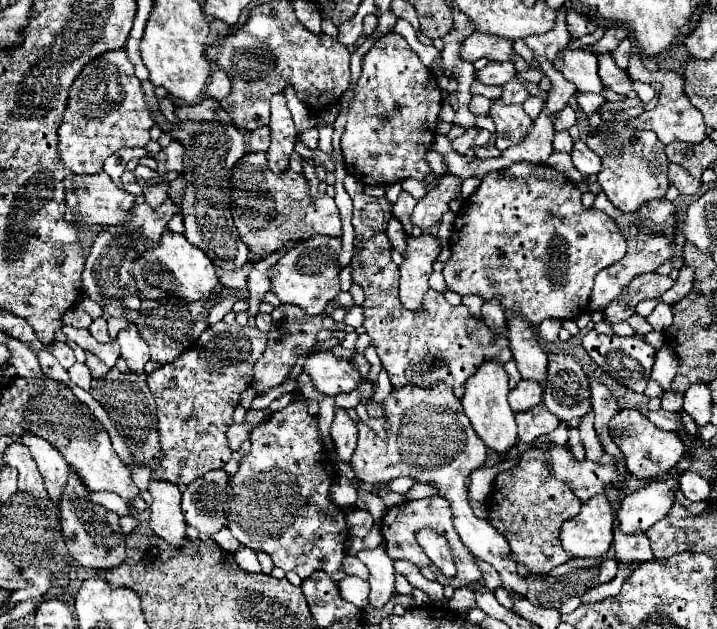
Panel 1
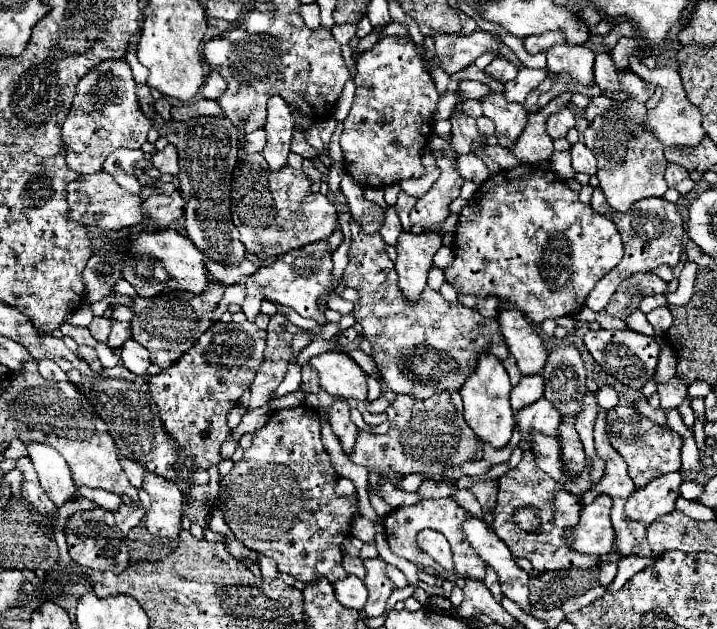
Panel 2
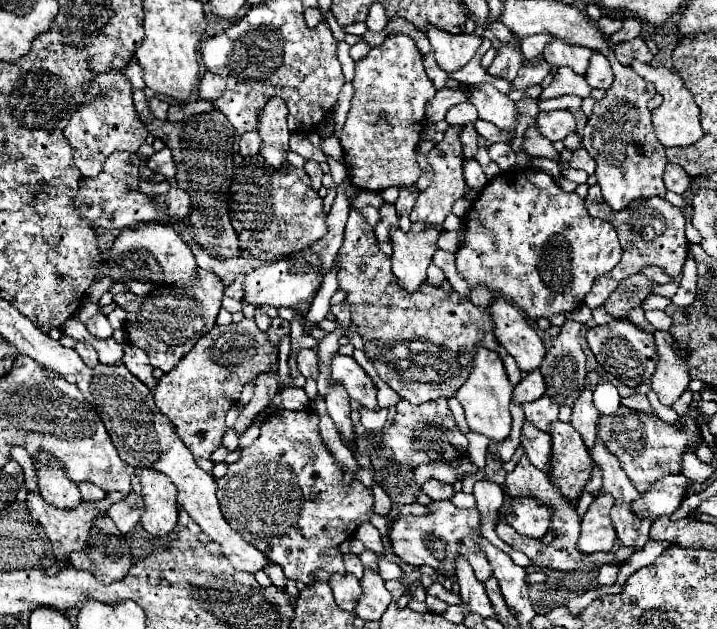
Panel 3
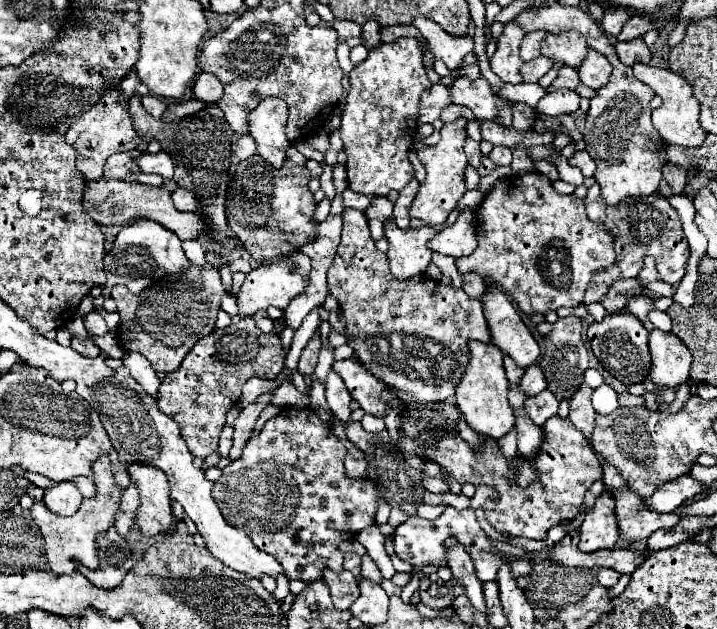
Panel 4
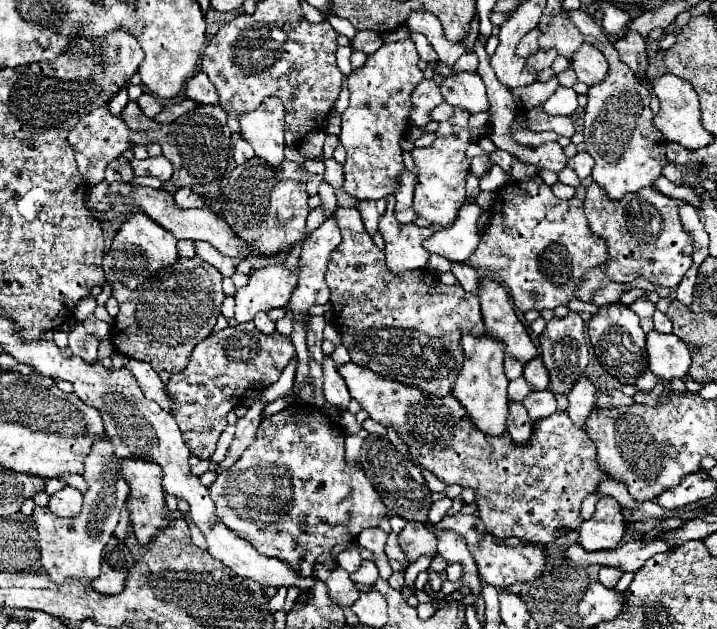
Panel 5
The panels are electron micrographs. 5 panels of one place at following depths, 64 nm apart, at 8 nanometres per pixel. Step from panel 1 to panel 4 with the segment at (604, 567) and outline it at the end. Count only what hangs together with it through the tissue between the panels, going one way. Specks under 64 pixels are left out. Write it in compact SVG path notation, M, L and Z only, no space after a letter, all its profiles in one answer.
M600 568L600 570L598 570L598 582L600 582L604 588L614 586L614 584L618 582L618 578L620 578L620 572L616 572L616 570L612 570L612 568Z

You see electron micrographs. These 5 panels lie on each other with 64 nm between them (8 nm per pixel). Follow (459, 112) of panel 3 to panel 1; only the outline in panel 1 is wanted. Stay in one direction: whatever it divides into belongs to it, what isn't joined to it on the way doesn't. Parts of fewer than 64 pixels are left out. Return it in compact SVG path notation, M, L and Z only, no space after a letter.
M474 96L470 100L470 110L472 114L482 114L482 116L488 116L488 110L490 110L490 100L484 98L484 96Z

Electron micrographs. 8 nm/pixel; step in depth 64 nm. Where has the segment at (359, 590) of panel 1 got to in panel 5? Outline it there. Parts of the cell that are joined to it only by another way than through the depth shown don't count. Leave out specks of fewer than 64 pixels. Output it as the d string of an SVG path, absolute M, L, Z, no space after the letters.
M316 564L314 574L316 574L316 578L320 578L322 582L326 582L326 586L328 586L328 590L330 590L330 598L332 598L340 608L348 608L348 606L352 606L352 604L358 600L360 592L358 592L356 584L352 582L350 574L344 572L342 568L328 570L326 566Z

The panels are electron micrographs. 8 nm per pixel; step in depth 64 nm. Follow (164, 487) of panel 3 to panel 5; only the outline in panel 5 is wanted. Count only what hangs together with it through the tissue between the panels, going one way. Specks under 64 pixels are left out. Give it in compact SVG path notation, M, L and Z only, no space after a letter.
M124 460L122 462L122 476L126 478L128 486L130 486L130 520L132 520L132 528L134 534L138 538L140 544L144 544L146 540L150 540L158 530L166 528L168 524L168 508L166 508L166 500L164 500L164 488L162 488L162 470L158 464L154 462L146 462L146 460Z

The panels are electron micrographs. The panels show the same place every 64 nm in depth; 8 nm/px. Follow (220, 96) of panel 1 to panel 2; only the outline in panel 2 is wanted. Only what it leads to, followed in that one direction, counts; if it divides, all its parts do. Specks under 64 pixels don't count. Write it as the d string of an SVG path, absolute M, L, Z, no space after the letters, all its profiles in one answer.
M210 72L208 74L208 78L206 78L206 84L202 86L202 96L204 98L210 98L210 100L218 100L222 94L224 94L224 90L228 88L228 84L226 84L226 80L218 74L218 72Z

